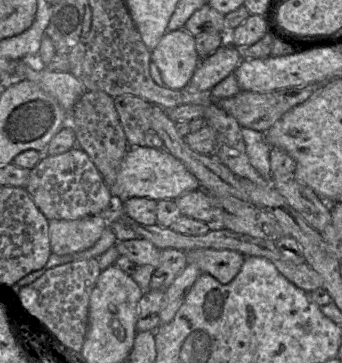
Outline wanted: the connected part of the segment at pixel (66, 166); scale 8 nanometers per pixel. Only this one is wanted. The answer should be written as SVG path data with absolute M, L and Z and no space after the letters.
M81 148L53 156L43 156L30 170L26 191L48 220L76 220L99 215L115 204L97 167Z

